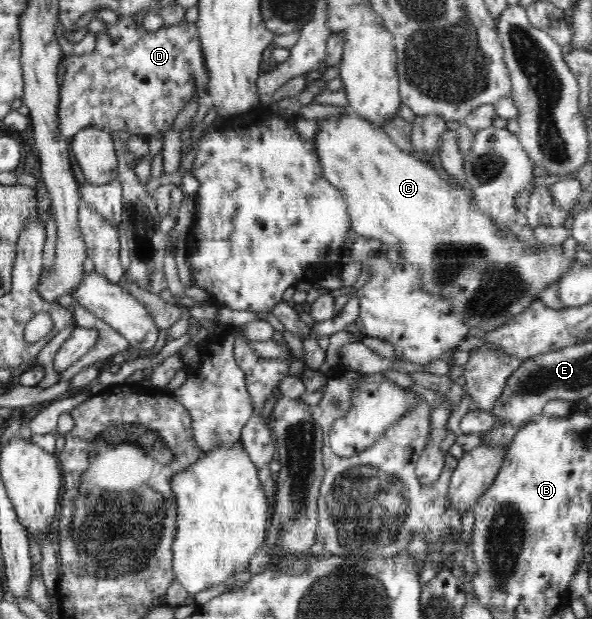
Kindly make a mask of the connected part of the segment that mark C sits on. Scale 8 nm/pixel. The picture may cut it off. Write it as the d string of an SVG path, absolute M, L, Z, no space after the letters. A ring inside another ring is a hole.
M348 111L343 113L340 117L327 117L327 120L318 122L319 134L315 136L313 142L315 152L317 153L320 165L322 166L323 176L327 179L327 182L338 188L347 201L349 219L351 219L352 232L355 235L361 235L366 238L372 238L380 240L381 245L387 244L387 246L393 246L393 244L400 244L399 258L407 263L412 264L416 268L420 269L422 273L421 289L427 291L429 295L442 296L445 301L449 301L453 305L453 309L457 313L461 313L463 317L463 323L469 328L482 328L485 334L492 330L498 329L502 324L507 324L511 319L515 318L519 313L527 310L537 298L538 294L545 287L554 282L560 282L563 280L563 276L567 272L571 272L571 266L575 264L576 258L565 258L562 254L562 244L547 244L540 243L539 246L528 246L524 240L519 237L511 237L506 235L500 230L496 223L493 222L493 218L485 213L482 213L475 204L475 200L471 198L464 189L452 188L444 179L439 177L439 174L429 164L424 164L423 161L419 161L417 157L413 157L411 153L407 153L405 149L397 147L386 134L385 131L378 130L373 122L364 120L363 117Z

